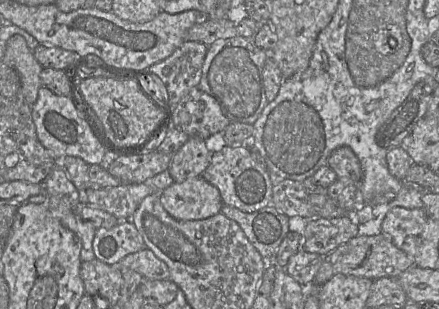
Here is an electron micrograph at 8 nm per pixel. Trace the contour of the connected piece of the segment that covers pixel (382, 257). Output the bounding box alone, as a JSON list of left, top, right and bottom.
[313,234,413,286]

